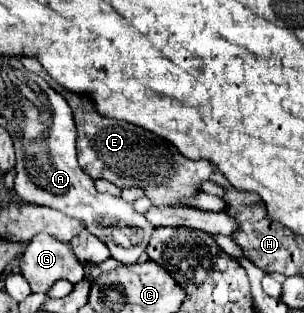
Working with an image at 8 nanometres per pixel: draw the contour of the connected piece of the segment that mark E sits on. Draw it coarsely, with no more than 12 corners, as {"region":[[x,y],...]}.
{"region":[[88,98],[66,102],[78,162],[152,204],[198,194],[214,168]]}

